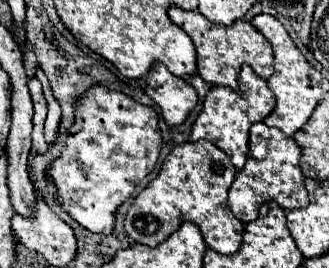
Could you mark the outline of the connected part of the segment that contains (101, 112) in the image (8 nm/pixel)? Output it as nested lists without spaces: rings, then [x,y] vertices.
[[[106,86],[90,88],[76,104],[76,120],[66,138],[66,150],[50,168],[64,210],[90,232],[110,234],[116,208],[154,170],[160,144],[158,114],[150,106]]]

